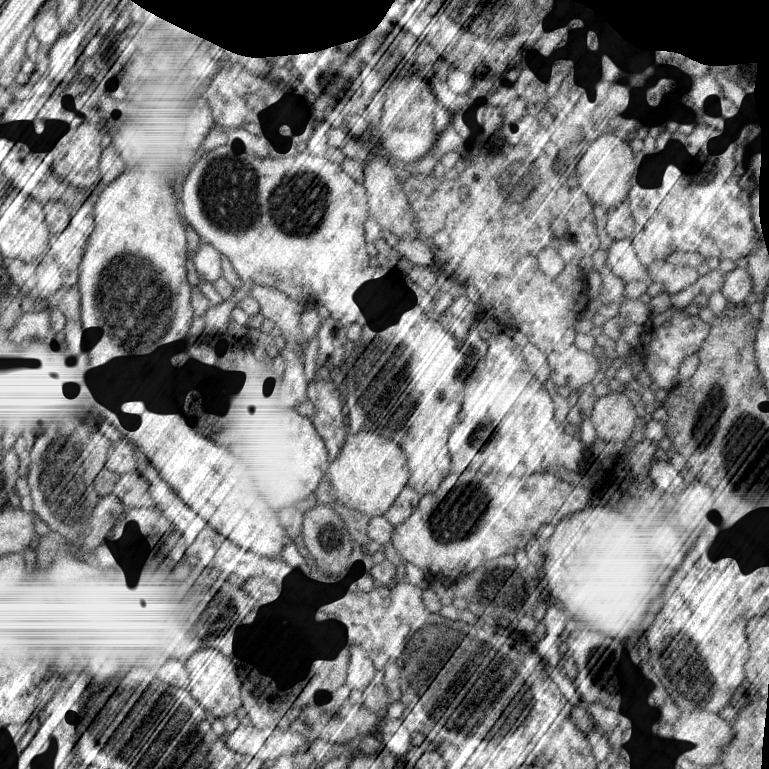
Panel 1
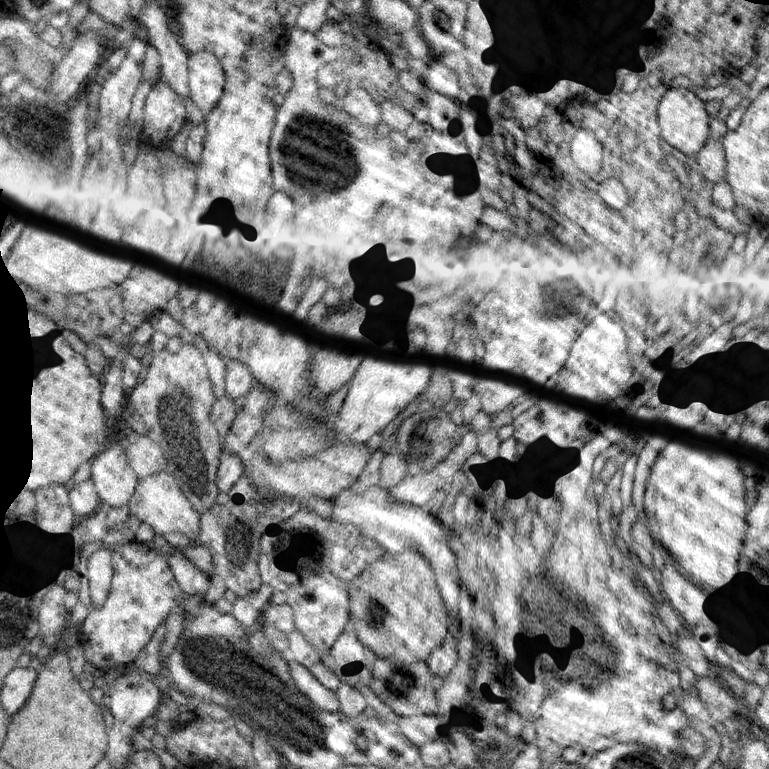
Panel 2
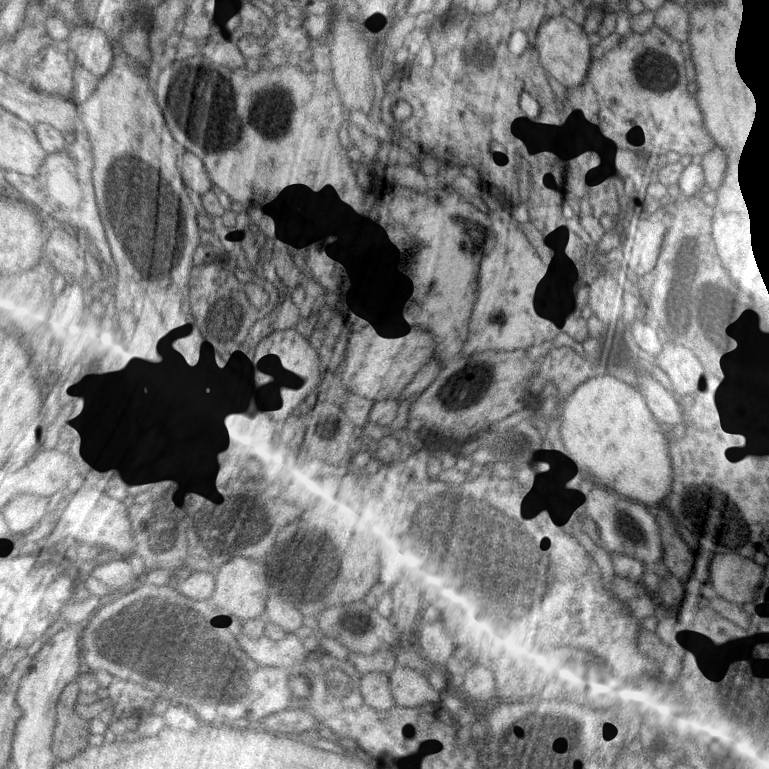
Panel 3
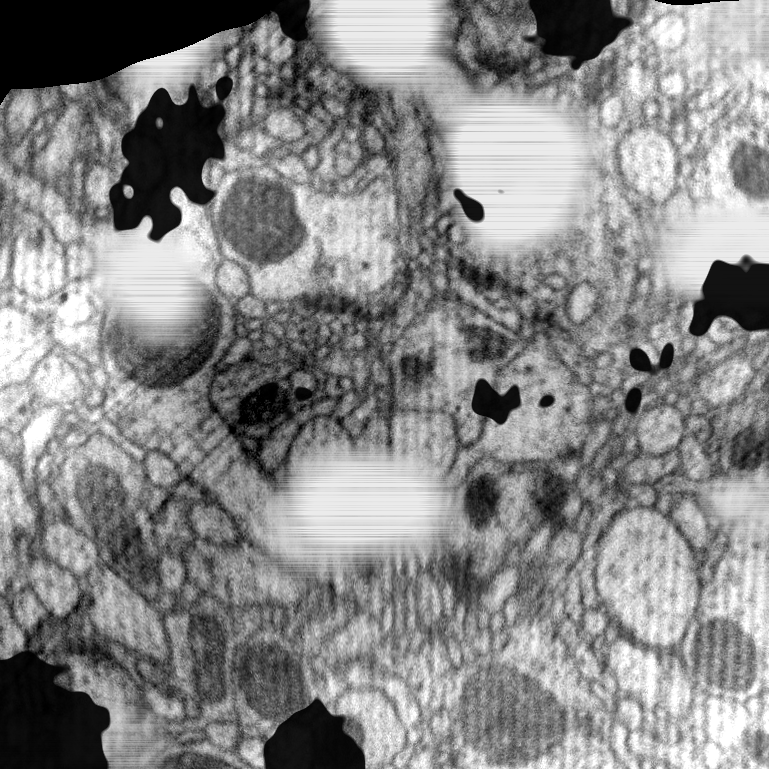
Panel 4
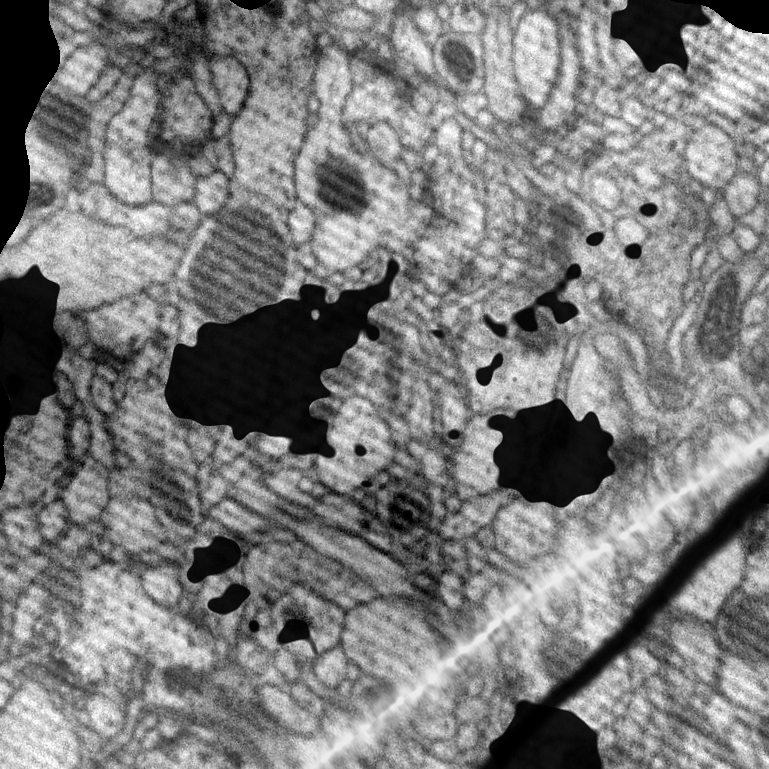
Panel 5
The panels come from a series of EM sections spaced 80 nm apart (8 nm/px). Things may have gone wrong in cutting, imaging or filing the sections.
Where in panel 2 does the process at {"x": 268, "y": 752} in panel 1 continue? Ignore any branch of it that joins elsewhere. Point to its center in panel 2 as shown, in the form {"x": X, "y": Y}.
{"x": 321, "y": 698}

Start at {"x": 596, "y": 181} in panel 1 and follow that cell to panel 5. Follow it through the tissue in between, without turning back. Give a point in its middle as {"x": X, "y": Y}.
{"x": 710, "y": 156}

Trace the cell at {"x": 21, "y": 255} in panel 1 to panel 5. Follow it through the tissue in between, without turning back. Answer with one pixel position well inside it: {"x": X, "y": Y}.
{"x": 127, "y": 154}

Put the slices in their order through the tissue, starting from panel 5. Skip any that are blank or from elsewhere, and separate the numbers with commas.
5, 2, 4, 3, 1

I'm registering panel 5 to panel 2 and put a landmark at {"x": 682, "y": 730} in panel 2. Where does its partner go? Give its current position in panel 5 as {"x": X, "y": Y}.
{"x": 632, "y": 733}

